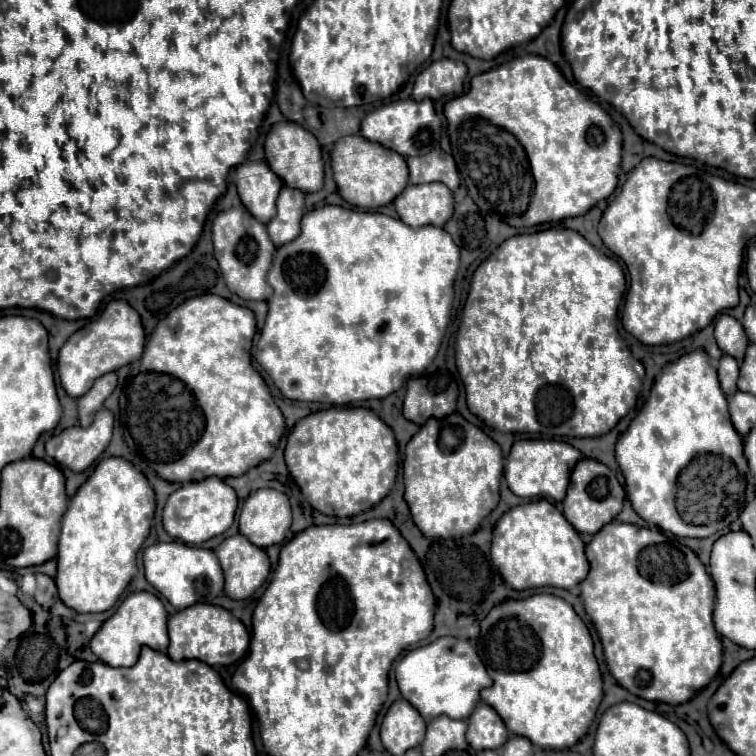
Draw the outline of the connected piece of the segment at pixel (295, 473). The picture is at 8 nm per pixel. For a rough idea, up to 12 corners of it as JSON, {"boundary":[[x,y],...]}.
{"boundary":[[368,408],[296,422],[286,466],[308,504],[352,518],[398,476]]}

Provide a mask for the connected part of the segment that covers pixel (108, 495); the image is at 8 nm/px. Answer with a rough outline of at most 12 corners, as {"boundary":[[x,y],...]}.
{"boundary":[[106,458],[70,498],[58,596],[104,612],[136,574],[154,490]]}

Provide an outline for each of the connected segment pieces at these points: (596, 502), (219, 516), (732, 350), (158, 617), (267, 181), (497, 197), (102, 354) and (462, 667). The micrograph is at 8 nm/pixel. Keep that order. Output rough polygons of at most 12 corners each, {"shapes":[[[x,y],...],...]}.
{"shapes":[[[582,458],[564,516],[596,534],[620,514],[624,488],[608,466]],[[220,478],[182,484],[164,530],[202,544],[234,522],[236,492]],[[728,314],[716,320],[714,338],[724,354],[744,360],[748,338]],[[152,592],[128,594],[94,634],[108,666],[134,666],[142,646],[168,648],[166,610]],[[264,160],[236,166],[234,184],[258,222],[276,216],[282,180]],[[542,56],[444,106],[470,198],[514,228],[616,190],[620,128]],[[112,300],[60,348],[72,398],[102,374],[140,360],[138,312]],[[468,640],[406,652],[394,674],[424,720],[466,720],[492,686]]]}

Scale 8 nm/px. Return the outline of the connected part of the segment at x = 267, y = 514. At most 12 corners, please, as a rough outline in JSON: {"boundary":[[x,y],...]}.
{"boundary":[[262,488],[244,500],[240,534],[282,544],[292,522],[286,494]]}

